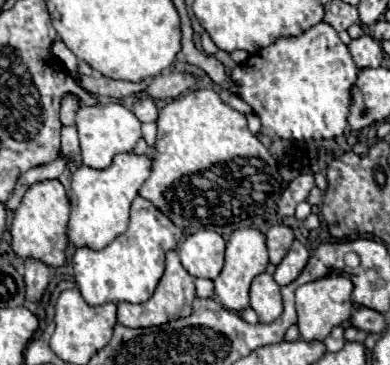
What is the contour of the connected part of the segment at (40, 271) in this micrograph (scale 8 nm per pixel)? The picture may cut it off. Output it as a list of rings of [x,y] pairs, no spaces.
[[[24,259],[24,267],[26,267],[26,273],[24,273],[24,283],[26,283],[26,297],[32,299],[32,301],[38,301],[46,287],[48,287],[48,275],[50,275],[50,267],[44,265],[42,261],[36,261],[36,259]]]

